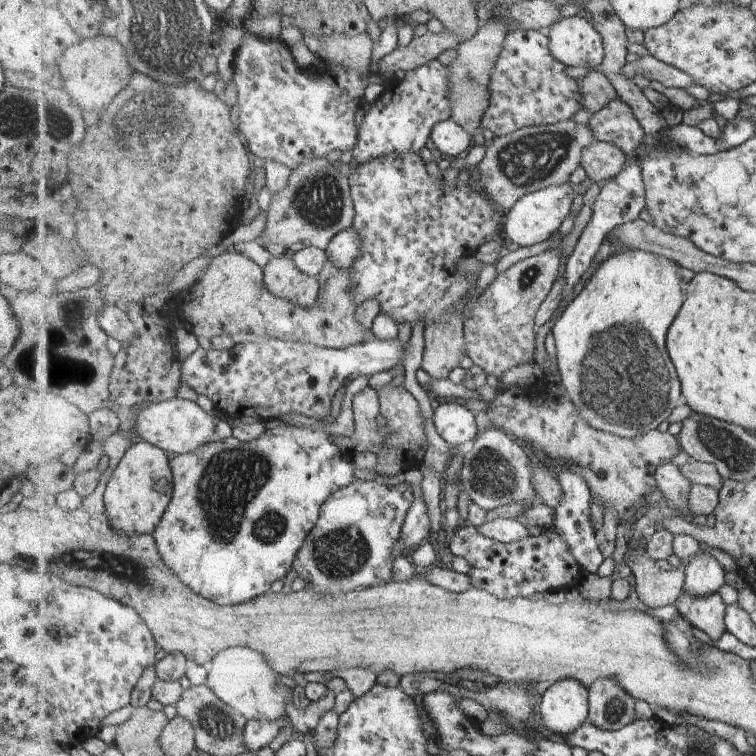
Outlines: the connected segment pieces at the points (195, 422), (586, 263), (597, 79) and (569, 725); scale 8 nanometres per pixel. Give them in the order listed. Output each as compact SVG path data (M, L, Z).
M176 397L175 399L152 403L150 407L140 410L137 413L133 428L143 441L177 456L197 451L205 444L217 440L215 434L217 420L211 414L207 414L195 401Z
M629 164L618 176L611 178L604 184L593 205L591 218L566 262L564 270L564 272L567 272L566 286L562 295L562 304L556 311L557 315L563 314L568 305L574 300L573 290L579 284L579 280L583 278L583 274L591 268L591 264L593 264L593 260L595 260L595 256L599 252L599 246L603 244L605 237L617 226L638 220L639 214L646 209L646 206L646 185L644 184L642 166L639 166L639 164Z
M599 69L589 70L587 76L578 82L581 92L580 104L591 114L600 112L618 98L618 93L610 84L609 78Z
M560 679L543 694L538 710L544 726L563 738L576 732L590 716L589 688L579 680Z

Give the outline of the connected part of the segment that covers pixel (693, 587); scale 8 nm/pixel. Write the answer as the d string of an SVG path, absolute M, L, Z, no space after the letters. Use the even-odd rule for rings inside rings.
M701 551L701 554L691 559L684 569L684 593L701 598L709 597L718 593L721 586L725 585L725 570L709 552Z

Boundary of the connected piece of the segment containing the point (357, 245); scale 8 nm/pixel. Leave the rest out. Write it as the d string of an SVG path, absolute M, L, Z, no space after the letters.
M355 228L339 232L328 247L331 262L337 268L351 269L362 252L363 240Z

